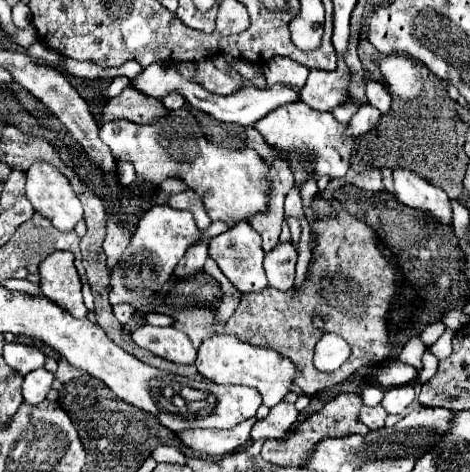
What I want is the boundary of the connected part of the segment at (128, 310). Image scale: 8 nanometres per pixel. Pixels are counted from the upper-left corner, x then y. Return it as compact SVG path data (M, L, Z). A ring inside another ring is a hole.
M114 305L114 315L116 315L116 319L122 323L122 325L126 325L130 319L132 319L132 315L134 315L134 307L132 305Z

